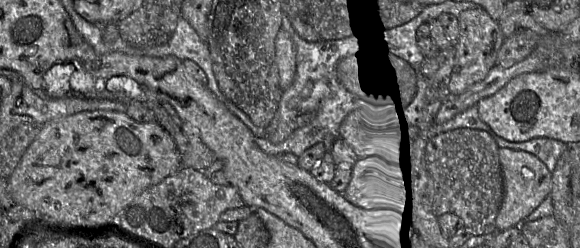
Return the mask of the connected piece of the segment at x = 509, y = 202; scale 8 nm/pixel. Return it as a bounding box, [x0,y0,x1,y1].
[495,147,552,230]

